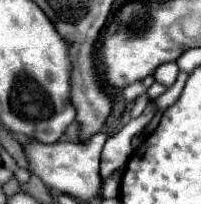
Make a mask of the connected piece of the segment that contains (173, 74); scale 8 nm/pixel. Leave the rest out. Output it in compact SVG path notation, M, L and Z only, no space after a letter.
M167 62L167 64L161 64L155 72L153 72L153 78L159 80L163 86L173 86L173 82L177 80L177 64L175 62Z

